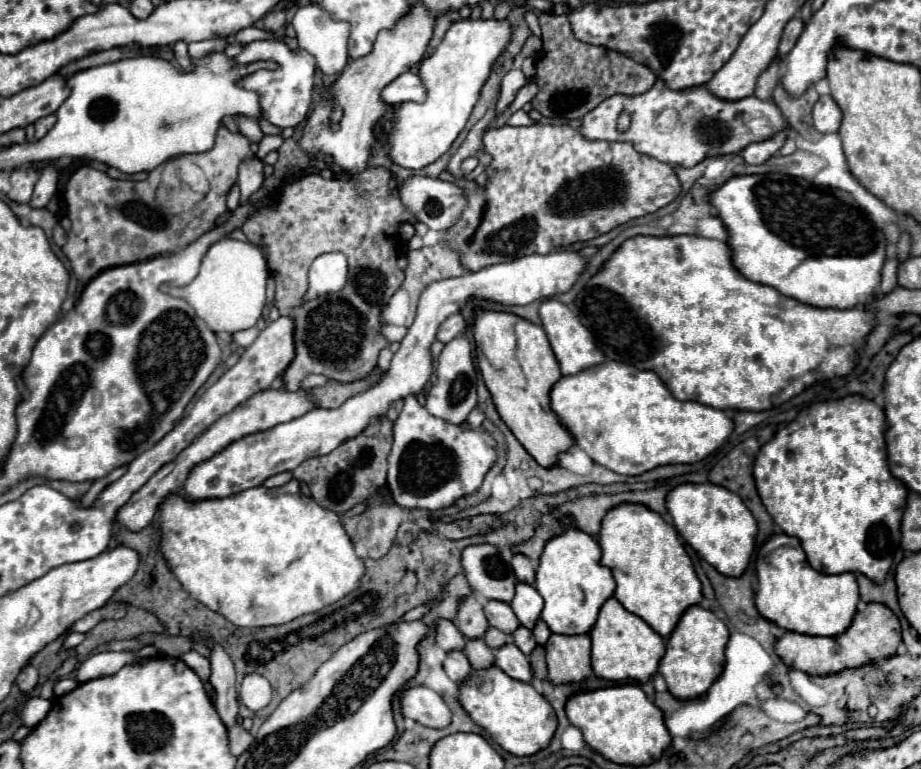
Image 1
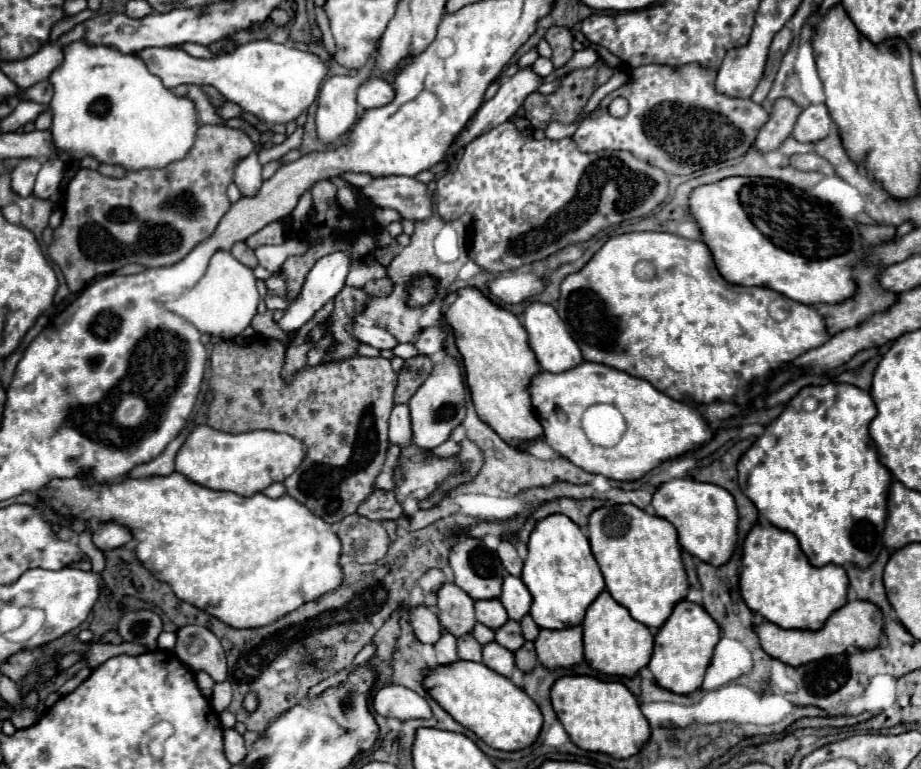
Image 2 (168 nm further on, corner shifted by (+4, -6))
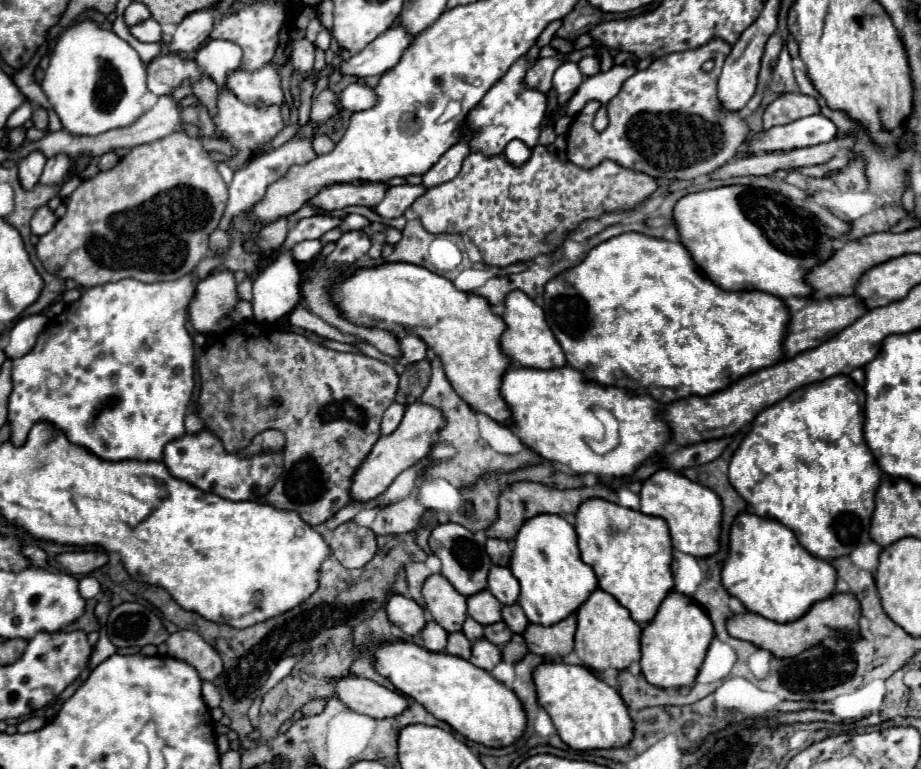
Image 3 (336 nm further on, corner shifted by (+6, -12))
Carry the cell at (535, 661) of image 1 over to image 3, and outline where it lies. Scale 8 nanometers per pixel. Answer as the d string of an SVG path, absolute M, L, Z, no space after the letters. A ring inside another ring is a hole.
M514 634L512 640L508 644L504 644L500 650L502 650L502 660L508 662L508 664L514 664L514 662L522 660L528 652L528 648L524 644L524 638L520 634Z

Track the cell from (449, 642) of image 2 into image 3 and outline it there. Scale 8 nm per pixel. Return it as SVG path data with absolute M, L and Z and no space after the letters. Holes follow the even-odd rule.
M434 620L426 622L426 626L420 632L420 638L424 642L424 648L430 652L444 652L446 650L448 632L444 632L444 628L440 624L436 624Z

